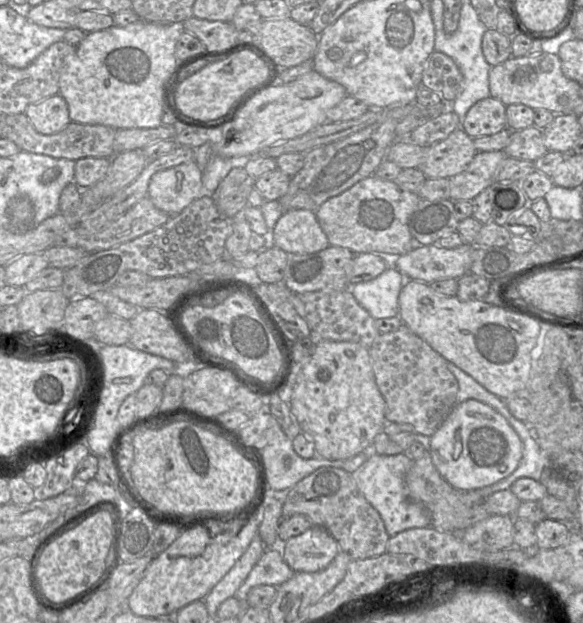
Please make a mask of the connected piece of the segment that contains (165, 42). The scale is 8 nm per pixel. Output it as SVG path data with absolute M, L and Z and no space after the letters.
M139 19L138 21L125 27L112 26L104 30L87 33L83 41L76 47L75 52L69 54L63 60L59 77L59 94L68 104L71 122L91 125L105 125L117 130L130 128L156 128L161 126L165 92L172 75L178 67L178 60L175 54L176 43L184 31L185 29L183 22L153 23Z

